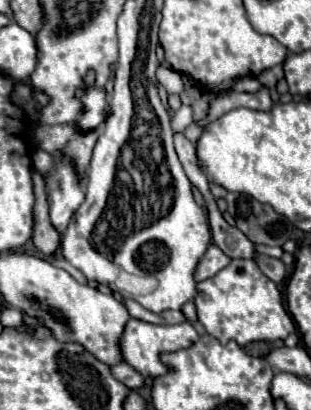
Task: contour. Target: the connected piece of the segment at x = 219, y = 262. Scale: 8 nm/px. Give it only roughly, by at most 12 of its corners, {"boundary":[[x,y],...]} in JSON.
{"boundary":[[211,245],[197,265],[197,281],[213,277],[231,263],[217,245]]}

